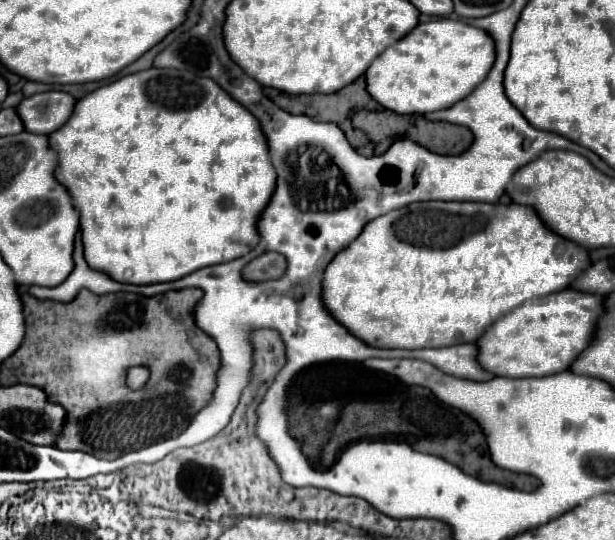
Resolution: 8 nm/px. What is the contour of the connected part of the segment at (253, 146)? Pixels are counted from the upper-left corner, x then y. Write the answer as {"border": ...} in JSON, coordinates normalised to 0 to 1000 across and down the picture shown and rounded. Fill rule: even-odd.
{"border":[[[242,126],[220,137],[207,137],[135,178],[132,185],[125,185],[115,215],[119,219],[109,222],[102,237],[80,248],[80,270],[93,281],[96,293],[89,311],[89,330],[109,348],[119,381],[128,393],[138,485],[145,489],[145,496],[154,496],[200,526],[278,522],[330,493],[382,481],[402,470],[421,448],[421,433],[415,430],[415,407],[421,407],[421,393],[434,381],[434,370],[441,370],[441,356],[447,352],[447,311],[441,311],[441,296],[434,289],[434,267],[428,267],[428,244],[421,244],[421,226],[392,193],[382,193],[376,178],[369,178],[369,170],[356,163],[356,156],[317,141],[314,133],[304,130]]]}

